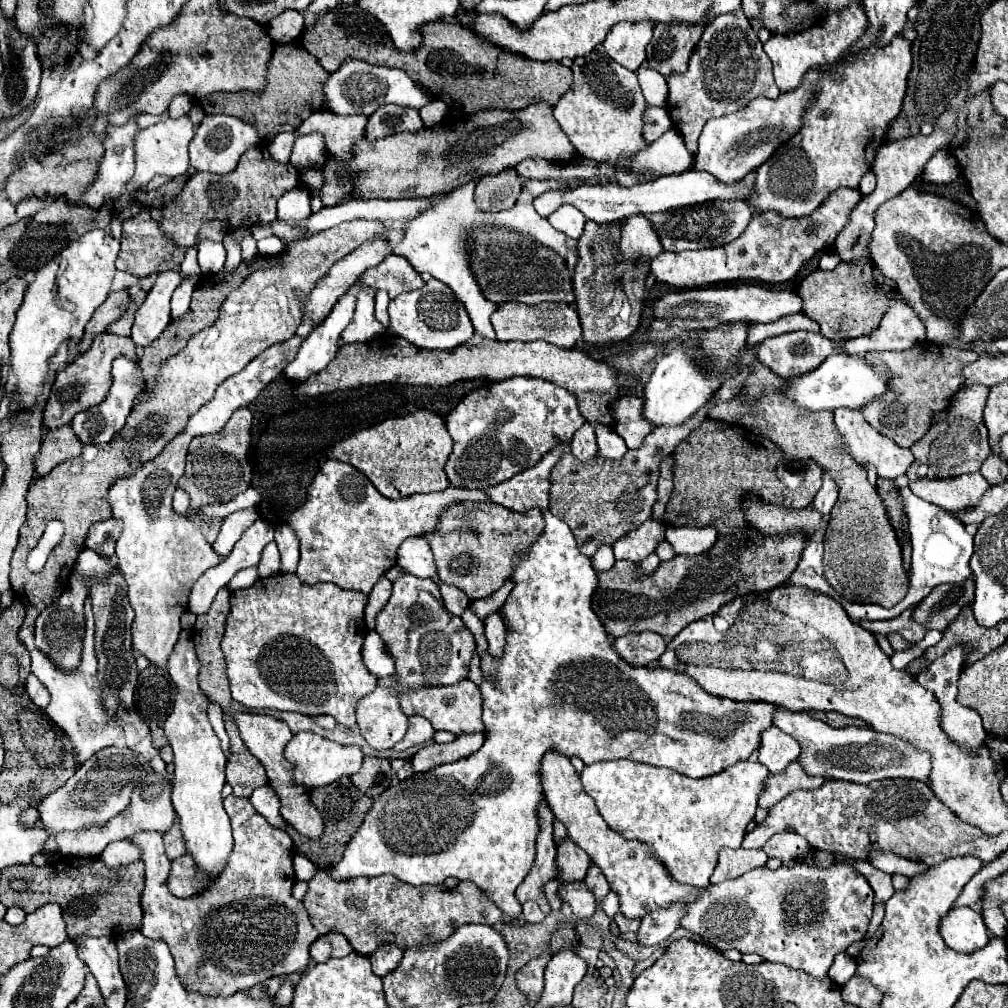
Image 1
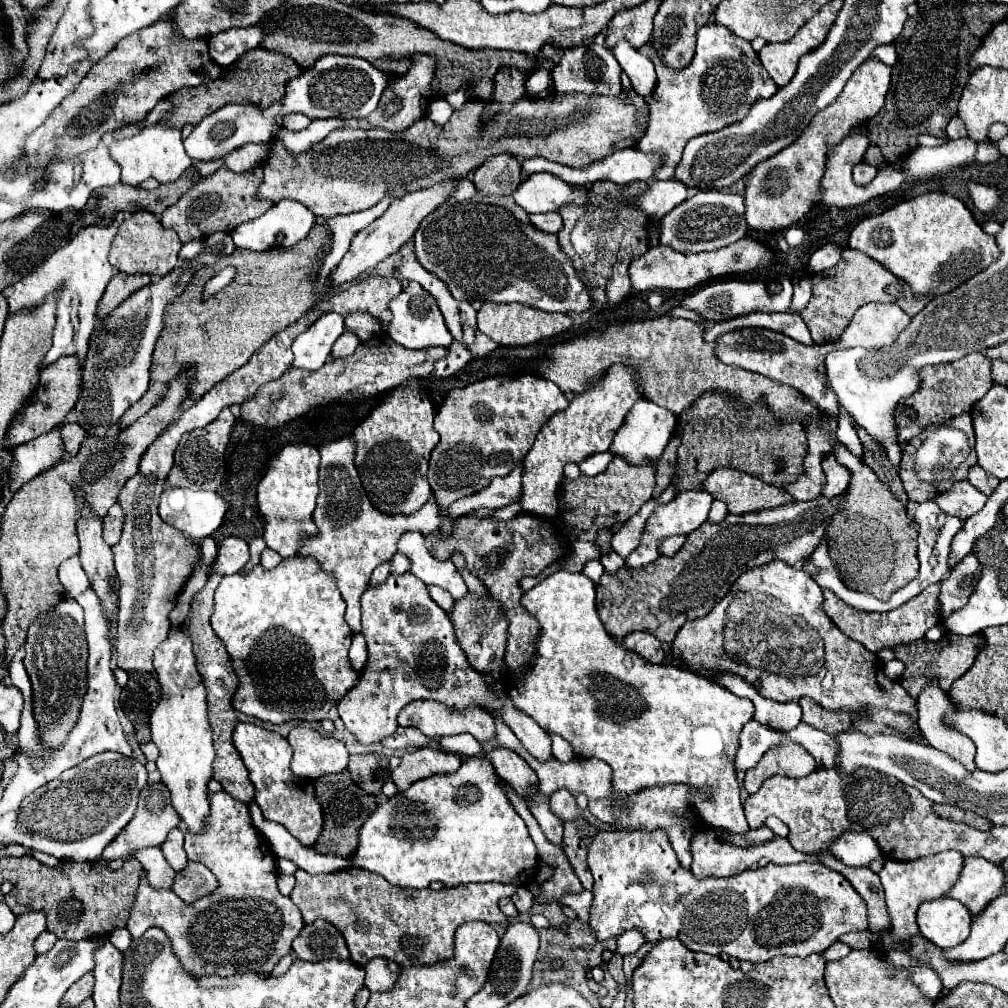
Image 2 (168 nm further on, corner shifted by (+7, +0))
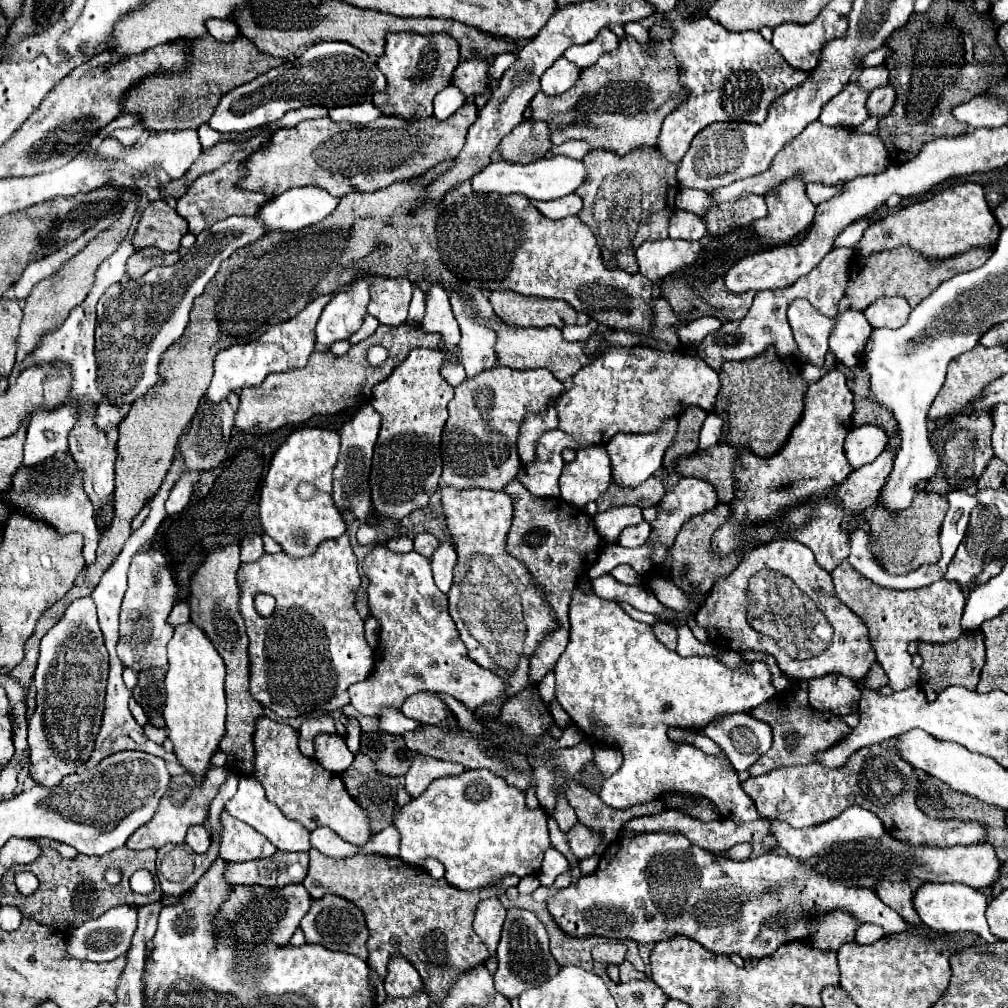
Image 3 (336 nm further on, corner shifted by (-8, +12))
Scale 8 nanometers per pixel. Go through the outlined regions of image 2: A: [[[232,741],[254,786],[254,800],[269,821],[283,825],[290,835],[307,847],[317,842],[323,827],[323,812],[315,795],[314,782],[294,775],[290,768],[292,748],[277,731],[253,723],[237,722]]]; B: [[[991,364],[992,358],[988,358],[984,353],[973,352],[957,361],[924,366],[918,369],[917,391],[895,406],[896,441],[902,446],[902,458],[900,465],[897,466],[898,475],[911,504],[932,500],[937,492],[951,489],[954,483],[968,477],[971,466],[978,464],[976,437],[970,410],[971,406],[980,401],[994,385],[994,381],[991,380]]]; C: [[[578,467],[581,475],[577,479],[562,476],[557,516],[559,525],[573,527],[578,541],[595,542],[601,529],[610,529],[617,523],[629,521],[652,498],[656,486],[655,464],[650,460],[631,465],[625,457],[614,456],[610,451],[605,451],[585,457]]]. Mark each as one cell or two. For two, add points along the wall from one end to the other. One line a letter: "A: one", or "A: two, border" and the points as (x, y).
A: one
B: two, border (969, 412), (967, 410), (961, 411), (947, 420), (926, 425), (902, 446)
C: two, border (614, 456), (604, 469), (597, 474), (590, 476), (581, 474)

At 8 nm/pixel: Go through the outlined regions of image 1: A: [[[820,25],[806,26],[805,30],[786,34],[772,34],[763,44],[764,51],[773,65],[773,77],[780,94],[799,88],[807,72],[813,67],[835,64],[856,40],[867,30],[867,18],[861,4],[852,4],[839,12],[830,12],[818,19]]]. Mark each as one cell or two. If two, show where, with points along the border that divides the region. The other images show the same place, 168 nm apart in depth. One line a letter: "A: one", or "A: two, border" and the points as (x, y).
A: one

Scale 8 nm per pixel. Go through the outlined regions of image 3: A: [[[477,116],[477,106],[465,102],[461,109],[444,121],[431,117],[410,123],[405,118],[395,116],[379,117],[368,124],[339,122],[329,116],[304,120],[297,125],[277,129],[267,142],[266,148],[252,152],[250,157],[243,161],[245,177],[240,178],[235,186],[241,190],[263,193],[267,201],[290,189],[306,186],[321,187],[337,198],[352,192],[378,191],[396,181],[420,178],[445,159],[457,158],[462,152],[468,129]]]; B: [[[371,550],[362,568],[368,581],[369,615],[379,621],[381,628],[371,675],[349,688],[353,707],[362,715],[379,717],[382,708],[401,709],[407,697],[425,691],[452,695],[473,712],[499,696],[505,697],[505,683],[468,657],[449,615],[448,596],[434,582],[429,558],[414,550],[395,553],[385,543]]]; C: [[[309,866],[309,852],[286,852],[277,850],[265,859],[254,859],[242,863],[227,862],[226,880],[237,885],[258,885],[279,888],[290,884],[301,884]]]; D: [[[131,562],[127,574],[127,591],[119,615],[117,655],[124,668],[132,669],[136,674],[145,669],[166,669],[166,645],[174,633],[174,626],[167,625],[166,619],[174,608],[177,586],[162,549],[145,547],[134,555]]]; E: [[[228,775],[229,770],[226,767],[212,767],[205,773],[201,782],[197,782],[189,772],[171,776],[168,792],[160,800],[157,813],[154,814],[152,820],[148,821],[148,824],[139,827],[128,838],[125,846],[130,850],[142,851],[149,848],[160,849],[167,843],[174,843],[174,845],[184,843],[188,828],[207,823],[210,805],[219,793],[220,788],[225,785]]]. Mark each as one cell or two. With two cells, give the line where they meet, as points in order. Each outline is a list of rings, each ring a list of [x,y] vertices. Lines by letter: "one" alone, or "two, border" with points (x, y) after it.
A: one
B: one
C: one
D: one
E: one

